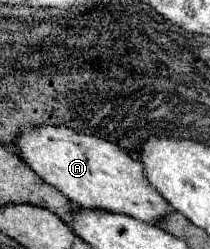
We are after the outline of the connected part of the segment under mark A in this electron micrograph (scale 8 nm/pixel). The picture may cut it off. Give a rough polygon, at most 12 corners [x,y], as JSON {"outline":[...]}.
{"outline":[[28,128],[22,160],[82,208],[158,224],[140,160],[70,128]]}

